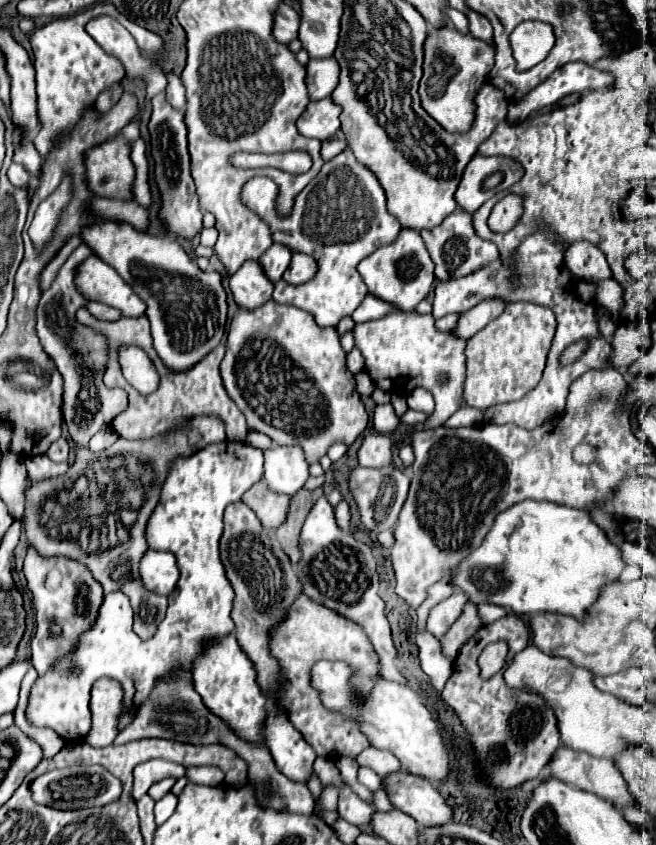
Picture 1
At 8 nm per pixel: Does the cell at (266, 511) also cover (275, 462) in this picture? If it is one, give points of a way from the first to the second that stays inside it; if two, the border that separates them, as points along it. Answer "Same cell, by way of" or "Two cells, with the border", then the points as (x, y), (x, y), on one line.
Two cells, with the border (263, 479), (266, 481), (266, 484), (268, 485), (268, 488), (270, 488), (271, 491), (278, 492), (278, 494), (288, 495), (291, 497)

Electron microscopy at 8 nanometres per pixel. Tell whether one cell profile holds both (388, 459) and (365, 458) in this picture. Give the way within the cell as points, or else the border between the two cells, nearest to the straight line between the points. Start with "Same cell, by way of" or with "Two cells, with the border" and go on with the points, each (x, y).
Same cell, by way of (376, 463)

